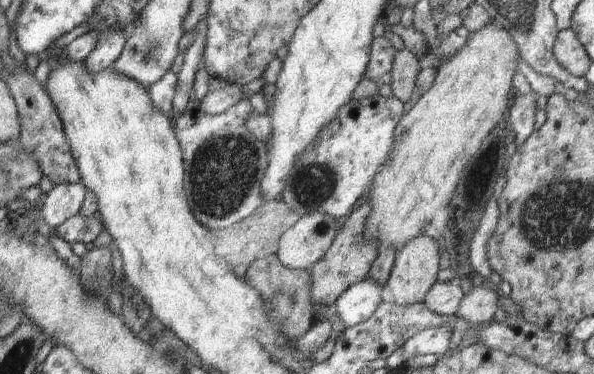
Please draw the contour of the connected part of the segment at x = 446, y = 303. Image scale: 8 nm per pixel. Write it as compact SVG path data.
M456 281L437 282L429 289L425 296L425 306L441 316L456 316L461 300L463 300L463 290Z

